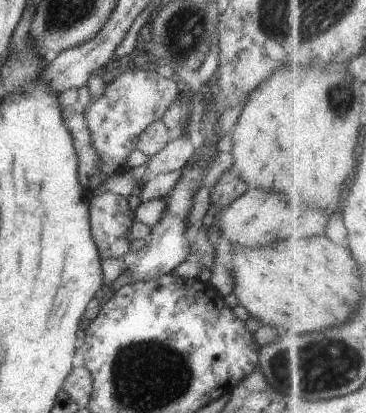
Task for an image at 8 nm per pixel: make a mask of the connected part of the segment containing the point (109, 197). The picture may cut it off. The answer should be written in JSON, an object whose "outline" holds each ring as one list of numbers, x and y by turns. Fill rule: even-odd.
{"outline":[[105,192,89,195,88,221,101,261,107,257,123,259,130,251,129,229,133,211,120,194]]}

